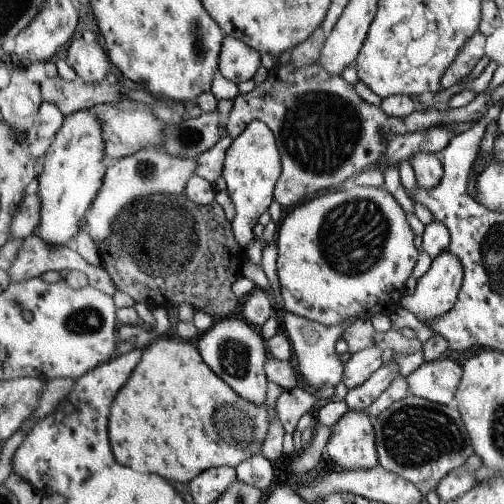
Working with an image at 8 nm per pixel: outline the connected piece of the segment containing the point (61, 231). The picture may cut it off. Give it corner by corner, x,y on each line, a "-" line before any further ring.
81,109
63,117
59,130
53,135
49,147
41,156
39,174
36,178
39,196
39,224
35,226
33,234
37,234
49,246
70,246
72,239
79,232
78,222
84,219
84,214
91,205
91,200
102,185
102,178
106,171
103,165
104,146
102,141
101,123
88,109

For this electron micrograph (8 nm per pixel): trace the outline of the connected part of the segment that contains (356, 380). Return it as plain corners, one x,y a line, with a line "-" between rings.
375,346
359,350
344,364
340,383
347,389
360,386
369,376
382,366
381,351

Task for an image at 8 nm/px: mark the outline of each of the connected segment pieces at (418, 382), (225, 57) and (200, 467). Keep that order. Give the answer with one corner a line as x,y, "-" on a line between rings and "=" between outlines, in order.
447,355
423,362
405,376
410,395
441,405
449,405
461,379
462,368
=
224,36
218,55
218,72
233,84
250,80
260,67
259,53
239,40
=
164,335
157,338
155,341
151,341
146,347
141,349
141,357
129,378
115,396
113,403
110,407
108,424
107,424
107,435
109,438
110,450
115,463
121,466
129,466
133,470
137,470
139,473
145,472
151,474
157,474
157,476
163,478
165,481
169,482
179,482
179,484
186,485
189,483
191,478
195,478
197,474
201,474
203,470
207,468
218,468
219,466
229,466
230,468
235,468
241,460
253,456
253,454
259,453
259,444
263,441
263,436
265,436
265,430
267,430
267,408
265,404
251,404
243,398
239,398
231,388
227,387
227,384
217,378
211,370
201,360
194,343
189,341
182,341
175,336

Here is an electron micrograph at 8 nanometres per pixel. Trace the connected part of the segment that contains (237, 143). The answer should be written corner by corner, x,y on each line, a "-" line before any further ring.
251,120
239,136
232,139
225,152
221,177
225,181
227,195
234,208
234,217
230,222
232,236
241,249
244,249
255,237
252,228
258,217
263,214
273,201
273,188
281,173
279,154
275,148
273,134
265,124

